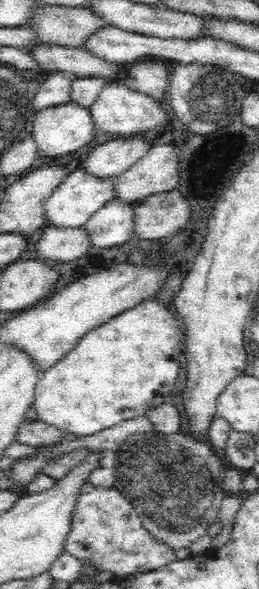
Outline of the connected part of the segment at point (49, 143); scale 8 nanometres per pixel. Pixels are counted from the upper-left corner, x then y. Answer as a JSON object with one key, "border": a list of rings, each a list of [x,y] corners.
{"border":[[[71,100],[60,106],[35,111],[30,136],[36,141],[40,157],[58,158],[58,156],[72,154],[78,148],[86,148],[86,144],[90,144],[98,132],[90,109]]]}

